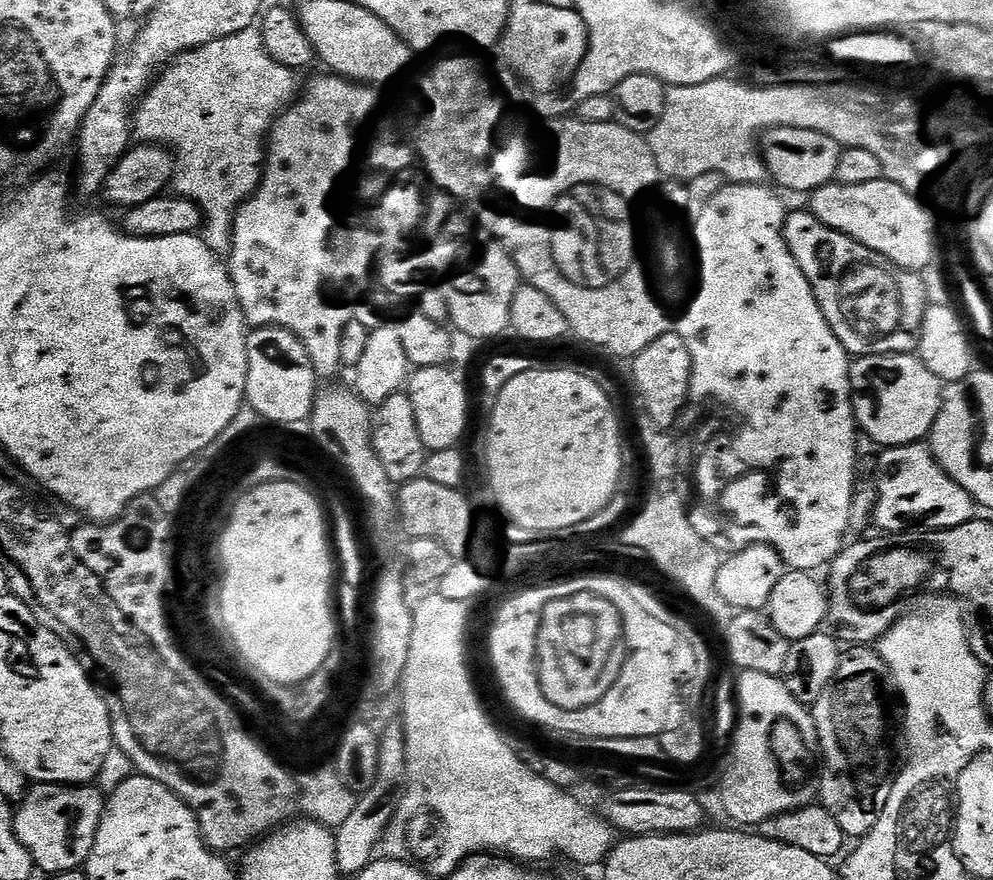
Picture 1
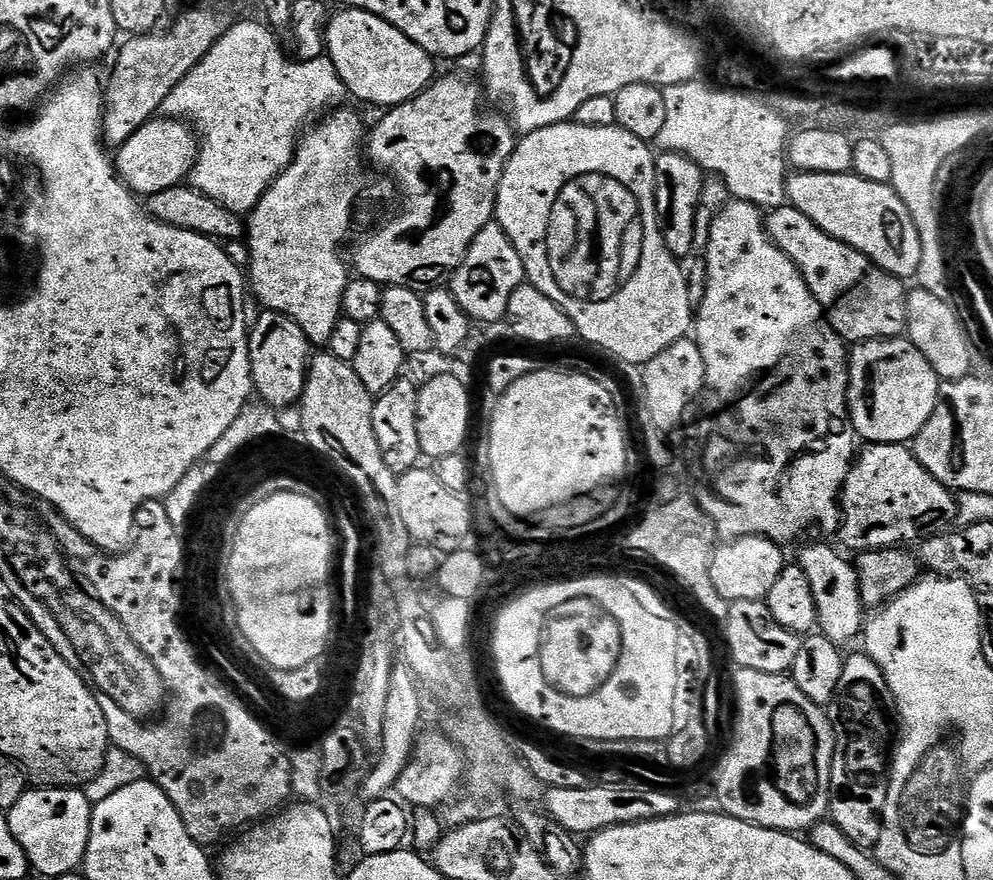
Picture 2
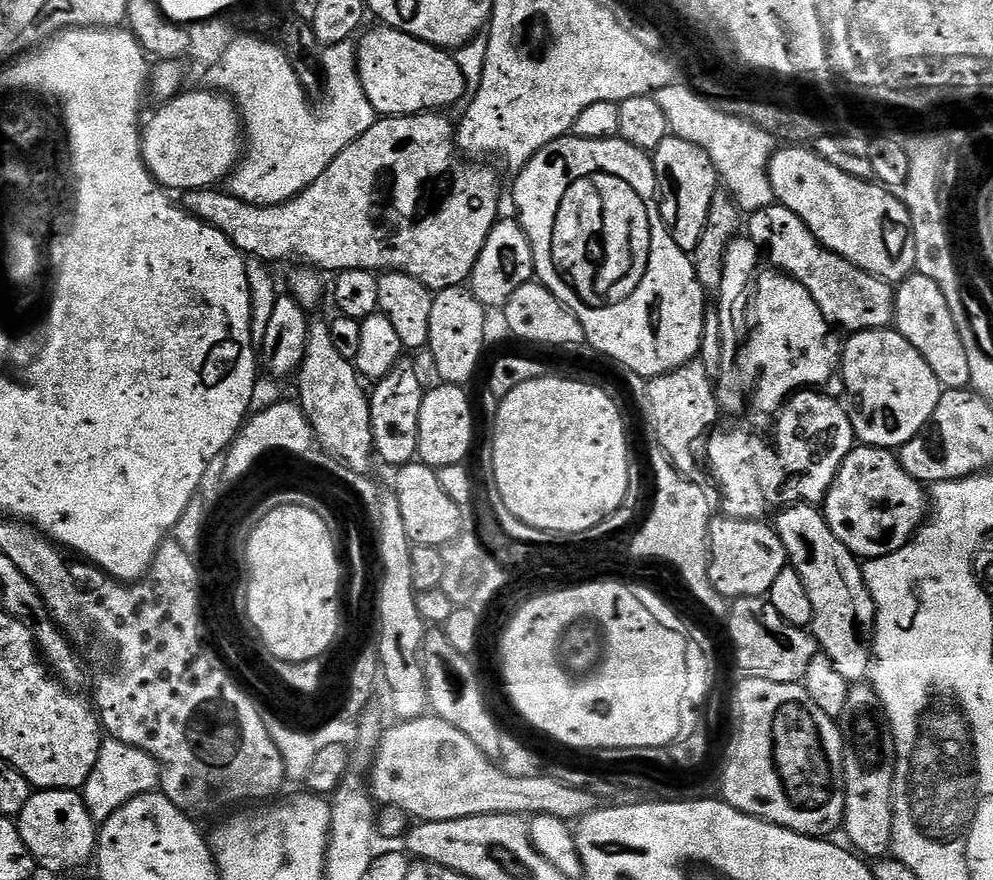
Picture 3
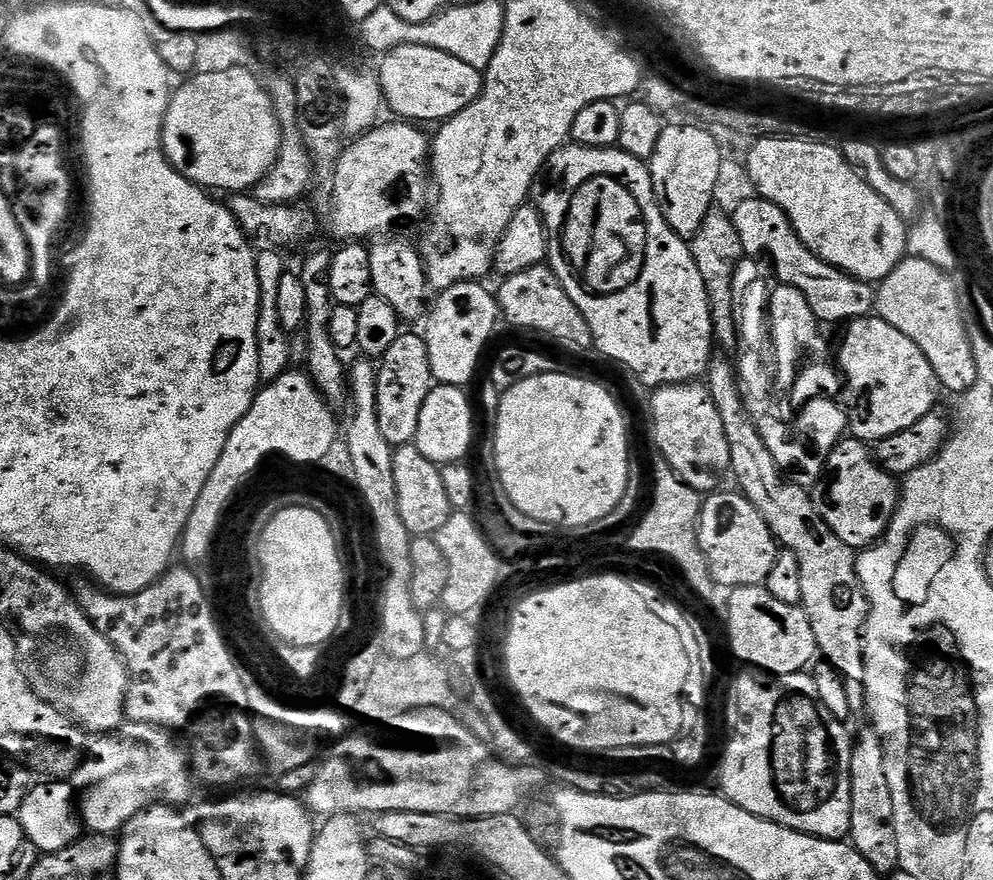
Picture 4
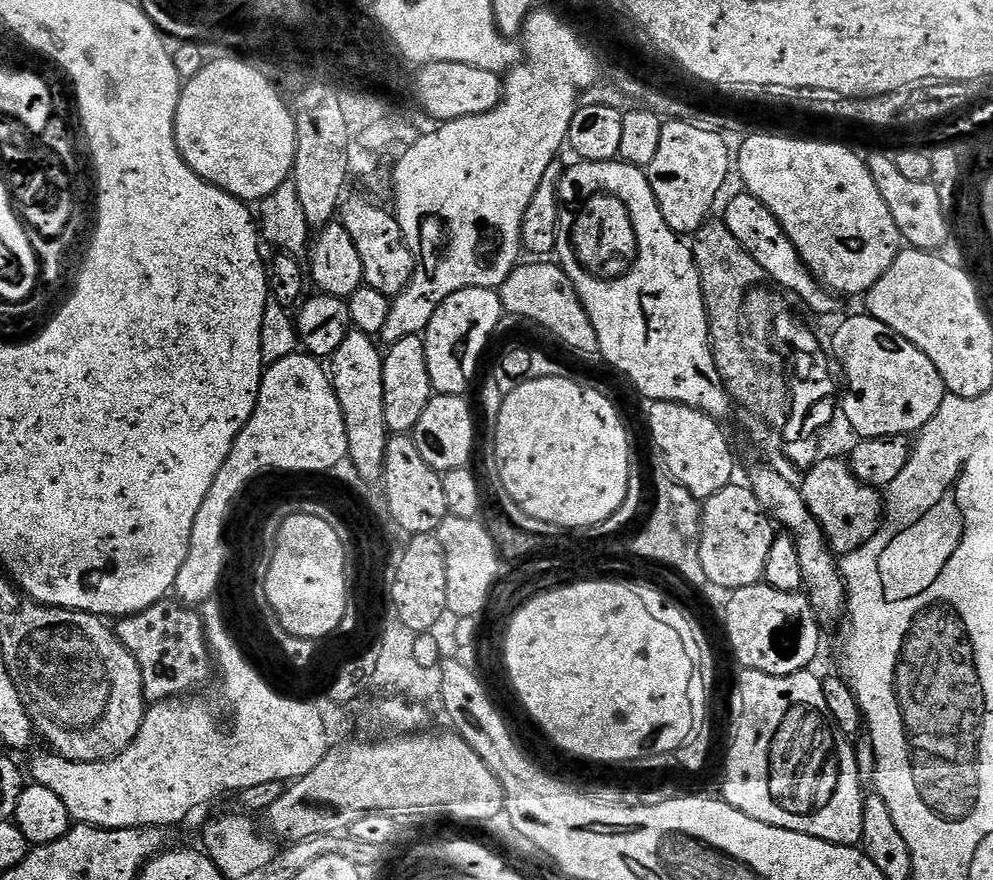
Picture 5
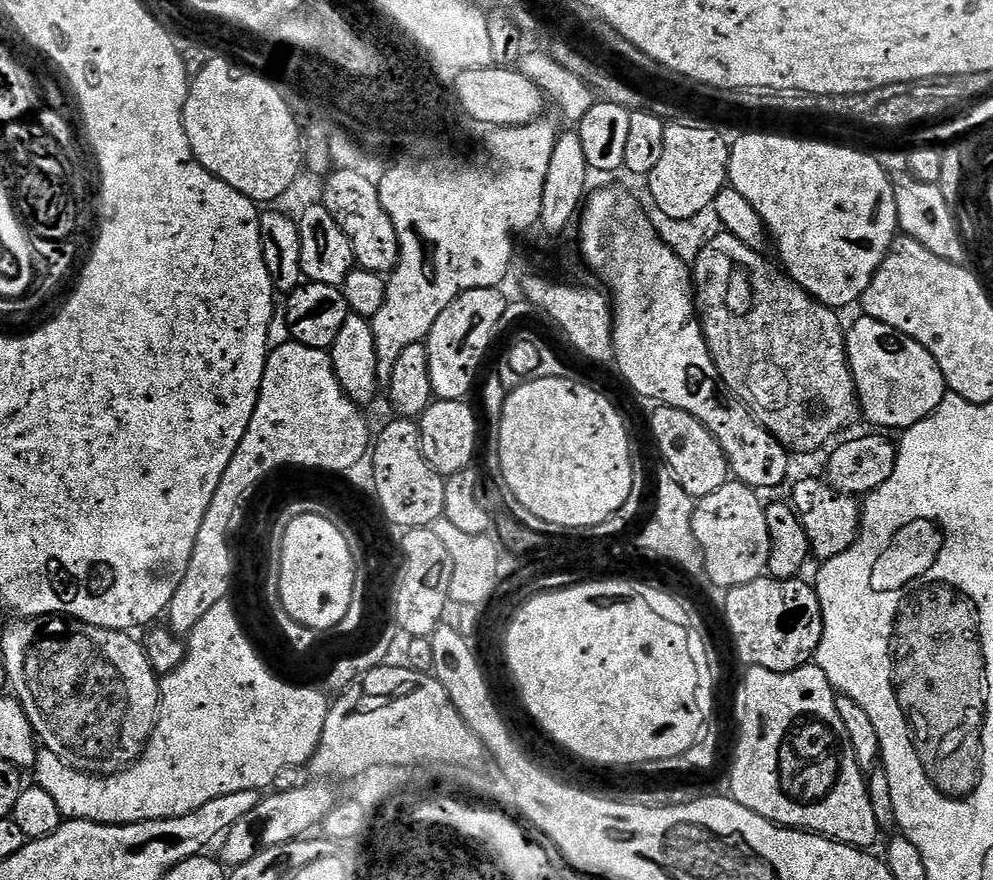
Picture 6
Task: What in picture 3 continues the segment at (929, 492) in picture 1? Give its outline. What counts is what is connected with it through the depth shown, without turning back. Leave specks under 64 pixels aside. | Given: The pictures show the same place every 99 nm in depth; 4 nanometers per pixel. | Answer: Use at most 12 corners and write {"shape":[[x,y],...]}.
{"shape":[[853,446],[822,501],[857,558],[925,519],[926,488],[887,448]]}

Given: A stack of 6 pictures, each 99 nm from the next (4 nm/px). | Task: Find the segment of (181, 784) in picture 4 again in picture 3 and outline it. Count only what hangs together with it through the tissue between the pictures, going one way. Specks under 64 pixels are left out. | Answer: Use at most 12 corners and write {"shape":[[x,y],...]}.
{"shape":[[115,738],[82,789],[93,820],[153,791],[152,755]]}

